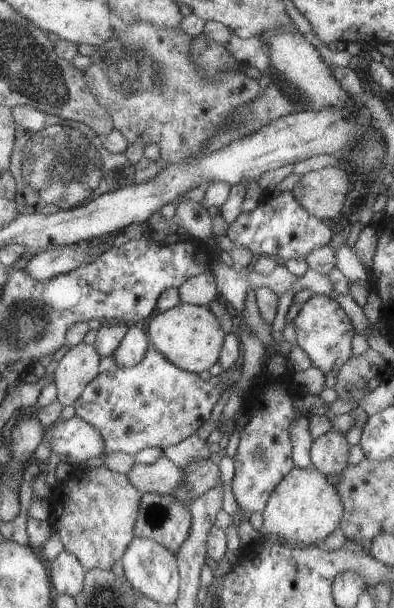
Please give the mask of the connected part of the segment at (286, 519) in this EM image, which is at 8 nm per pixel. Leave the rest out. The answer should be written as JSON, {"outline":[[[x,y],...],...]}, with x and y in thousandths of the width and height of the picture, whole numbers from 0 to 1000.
{"outline":[[[746,770],[701,799],[665,842],[670,862],[655,873],[665,880],[706,883],[726,893],[774,896],[817,895],[822,888],[860,868],[871,831],[850,799],[832,793],[827,781],[802,770]]]}

